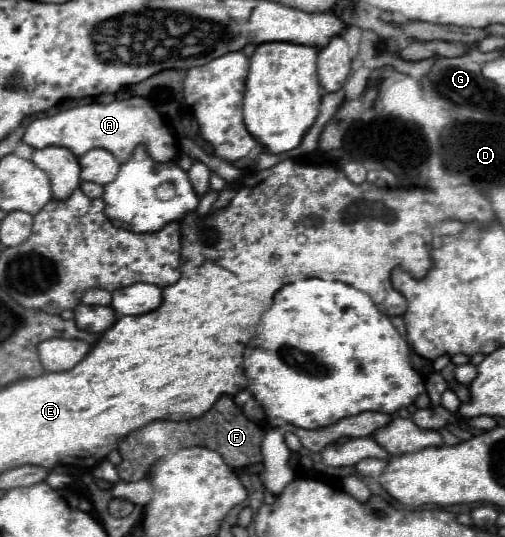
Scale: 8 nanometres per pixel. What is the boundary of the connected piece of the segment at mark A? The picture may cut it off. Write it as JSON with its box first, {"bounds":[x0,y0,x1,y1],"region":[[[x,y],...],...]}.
{"bounds":[23,96,177,164],"region":[[[133,96],[127,100],[115,100],[111,104],[83,104],[69,110],[61,110],[53,116],[35,118],[23,134],[23,142],[33,148],[45,146],[65,146],[75,156],[83,156],[87,150],[105,148],[109,150],[121,164],[131,158],[135,146],[147,146],[147,154],[155,158],[155,162],[173,162],[177,156],[175,138],[167,128],[161,114],[151,106],[151,102],[143,96]]]}

